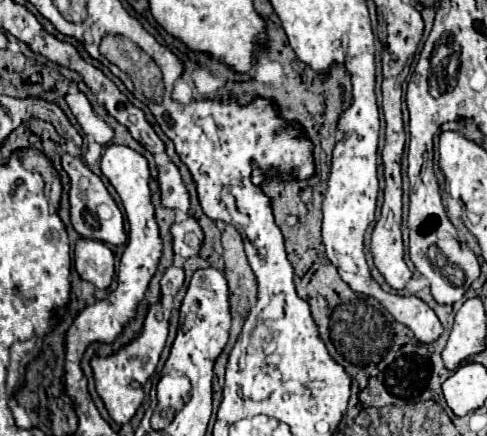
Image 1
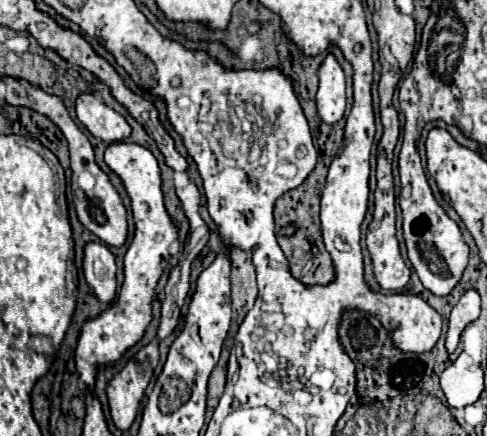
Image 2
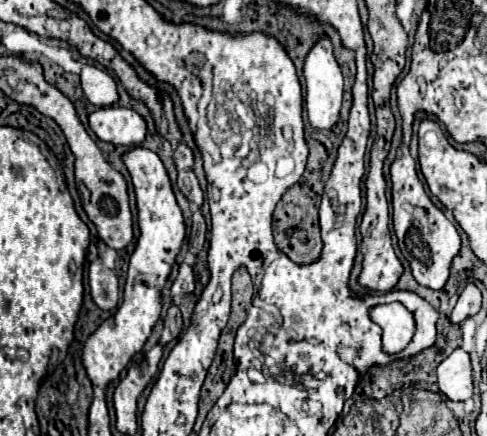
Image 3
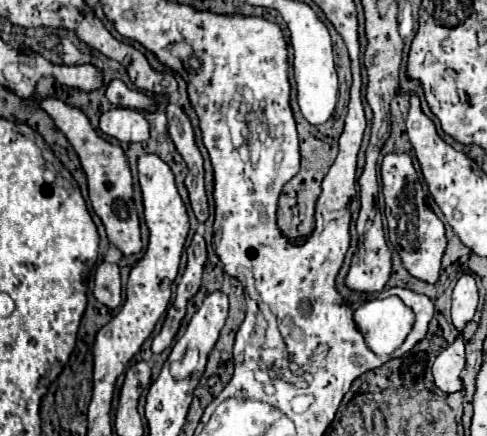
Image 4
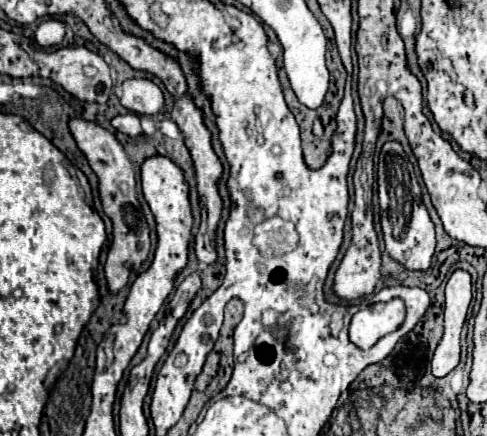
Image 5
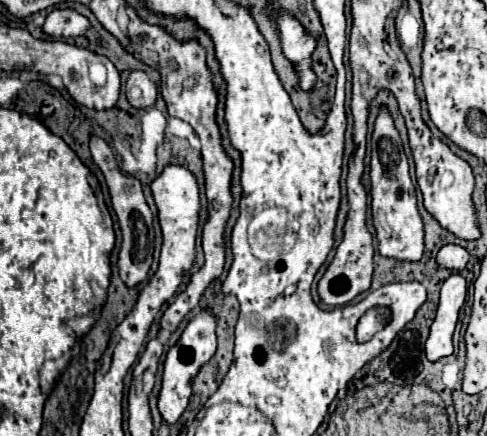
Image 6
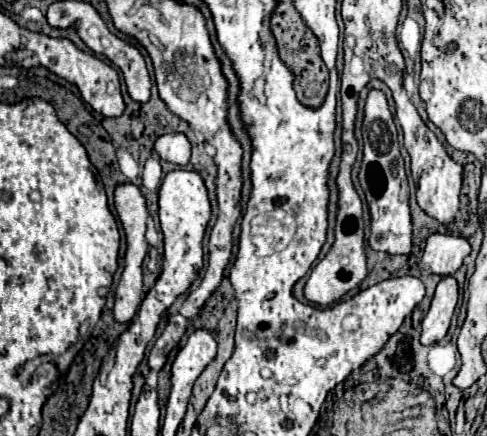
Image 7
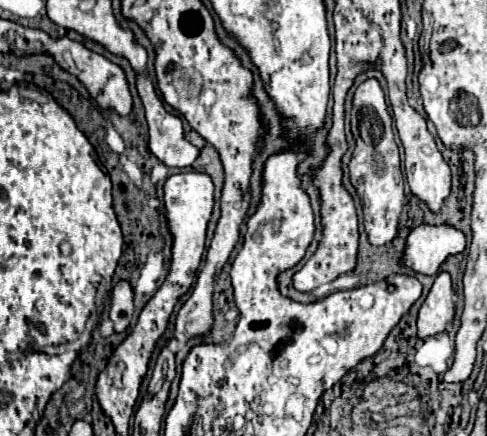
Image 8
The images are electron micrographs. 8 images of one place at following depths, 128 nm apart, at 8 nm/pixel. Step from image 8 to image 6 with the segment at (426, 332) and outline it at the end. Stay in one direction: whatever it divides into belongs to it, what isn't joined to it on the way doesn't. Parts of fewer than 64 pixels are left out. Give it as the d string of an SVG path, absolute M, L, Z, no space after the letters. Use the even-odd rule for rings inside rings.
M450 274L440 290L440 304L436 320L430 328L430 338L426 342L426 356L430 362L440 362L454 354L452 334L458 324L460 308L466 302L466 280L460 274Z

